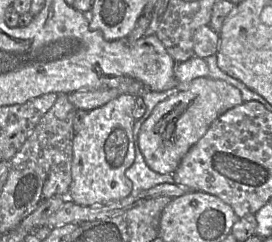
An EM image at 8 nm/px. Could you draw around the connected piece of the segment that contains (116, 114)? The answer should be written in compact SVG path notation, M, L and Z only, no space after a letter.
M123 94L87 112L82 128L75 133L73 139L72 183L68 199L81 206L95 206L109 204L131 195L132 182L125 172L135 160L135 105L136 97Z

